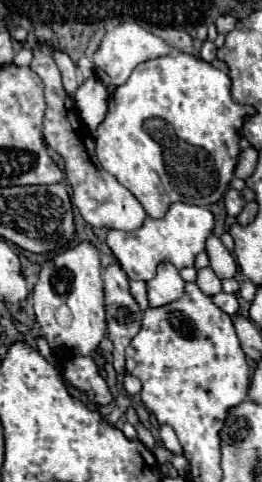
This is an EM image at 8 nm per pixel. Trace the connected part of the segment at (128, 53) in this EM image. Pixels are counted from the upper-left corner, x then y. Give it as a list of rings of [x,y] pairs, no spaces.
[[[121,22],[119,26],[115,26],[113,30],[109,30],[105,34],[101,48],[93,56],[93,62],[95,62],[97,78],[103,84],[121,86],[123,82],[127,82],[127,78],[131,76],[131,70],[135,70],[137,64],[147,62],[151,58],[161,58],[161,56],[167,56],[167,54],[171,54],[171,46],[165,44],[165,40],[143,30],[137,22]]]

